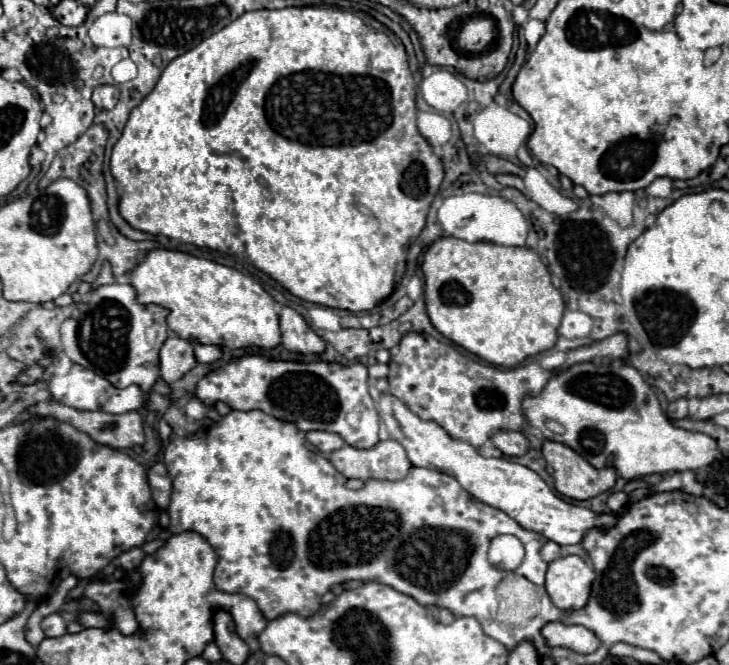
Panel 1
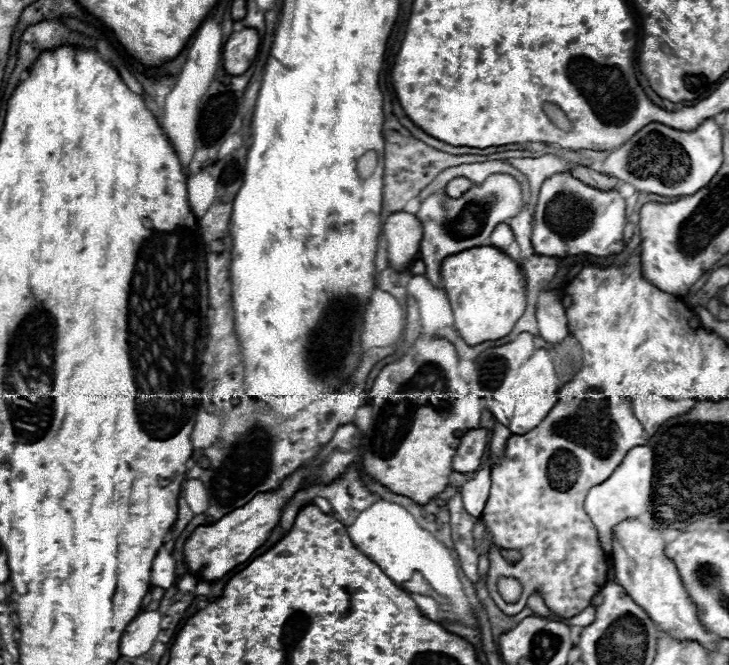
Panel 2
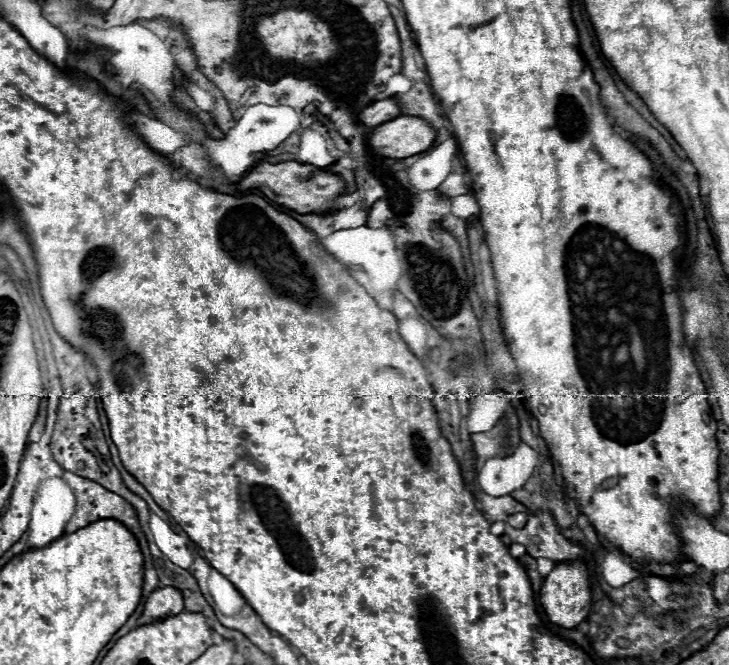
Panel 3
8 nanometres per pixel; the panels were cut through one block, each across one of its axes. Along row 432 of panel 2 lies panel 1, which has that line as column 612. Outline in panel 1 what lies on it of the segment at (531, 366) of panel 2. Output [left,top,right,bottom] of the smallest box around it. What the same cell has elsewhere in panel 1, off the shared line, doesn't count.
[376,392,616,546]

